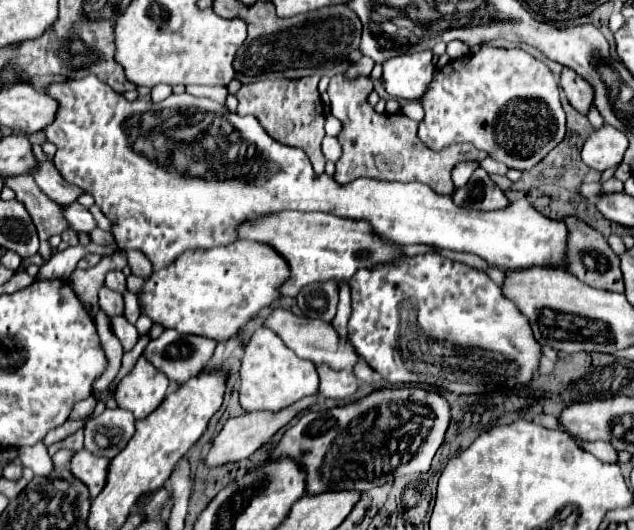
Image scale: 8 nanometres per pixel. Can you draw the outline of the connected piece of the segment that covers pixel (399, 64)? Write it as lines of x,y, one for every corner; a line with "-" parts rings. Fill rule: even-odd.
430,50
396,56
384,62
384,88
394,98
420,100
434,78
434,70
434,54

